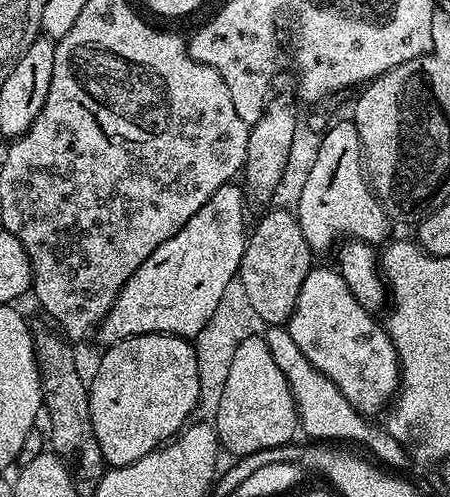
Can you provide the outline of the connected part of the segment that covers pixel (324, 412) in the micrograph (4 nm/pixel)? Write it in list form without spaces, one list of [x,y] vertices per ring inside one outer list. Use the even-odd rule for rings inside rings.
[[[271,325],[264,334],[267,346],[270,347],[270,354],[274,357],[274,362],[277,363],[278,368],[282,370],[282,374],[286,375],[287,384],[290,386],[291,396],[295,400],[297,419],[301,429],[309,435],[309,439],[317,440],[320,442],[340,442],[342,440],[354,440],[358,444],[364,444],[368,446],[372,452],[371,457],[376,459],[379,463],[382,463],[387,469],[404,472],[409,465],[413,465],[413,459],[402,446],[400,442],[395,441],[394,436],[387,432],[385,427],[376,426],[372,428],[371,424],[360,412],[357,412],[356,408],[350,406],[350,402],[346,401],[345,395],[338,390],[338,386],[326,378],[324,374],[317,371],[315,366],[309,359],[306,358],[302,350],[295,345],[294,338],[290,337],[287,327],[283,325]]]

